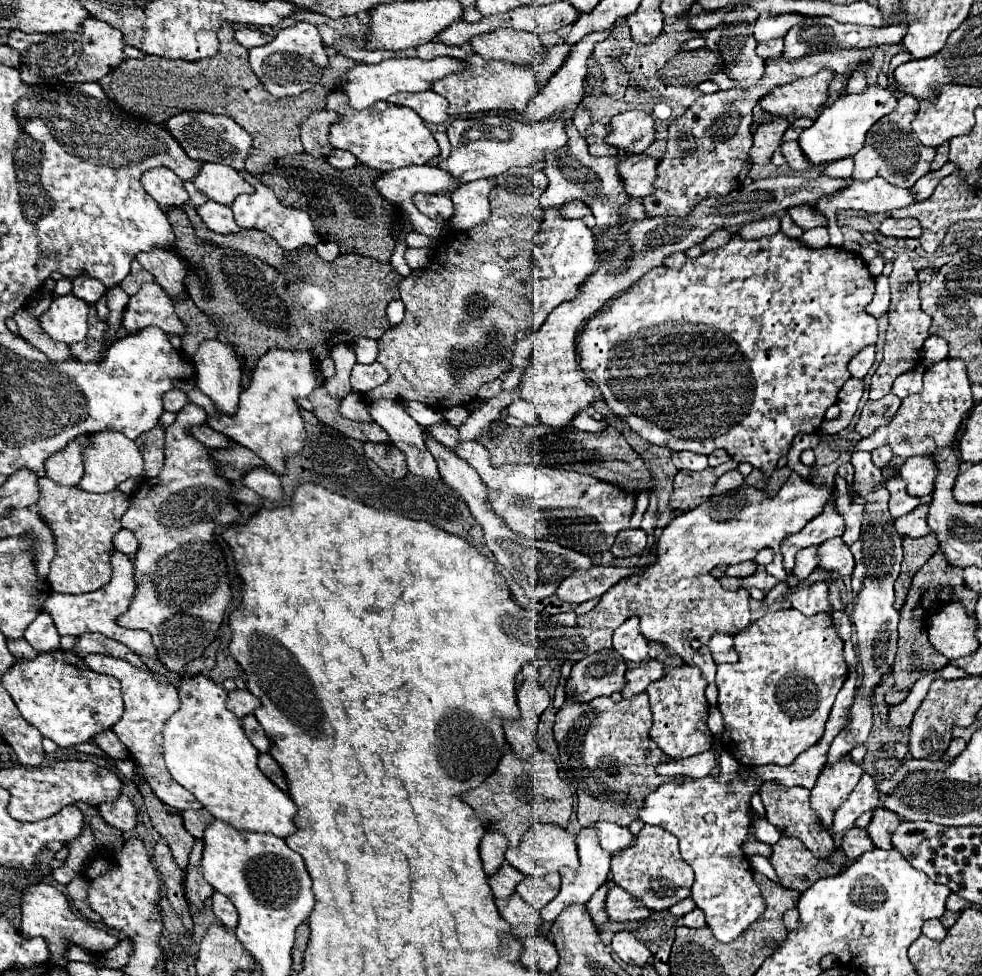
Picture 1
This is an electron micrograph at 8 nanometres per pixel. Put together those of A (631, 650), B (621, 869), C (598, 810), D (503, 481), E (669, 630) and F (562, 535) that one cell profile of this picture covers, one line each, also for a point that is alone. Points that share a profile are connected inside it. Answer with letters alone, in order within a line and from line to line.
A
B
C
D F
E

